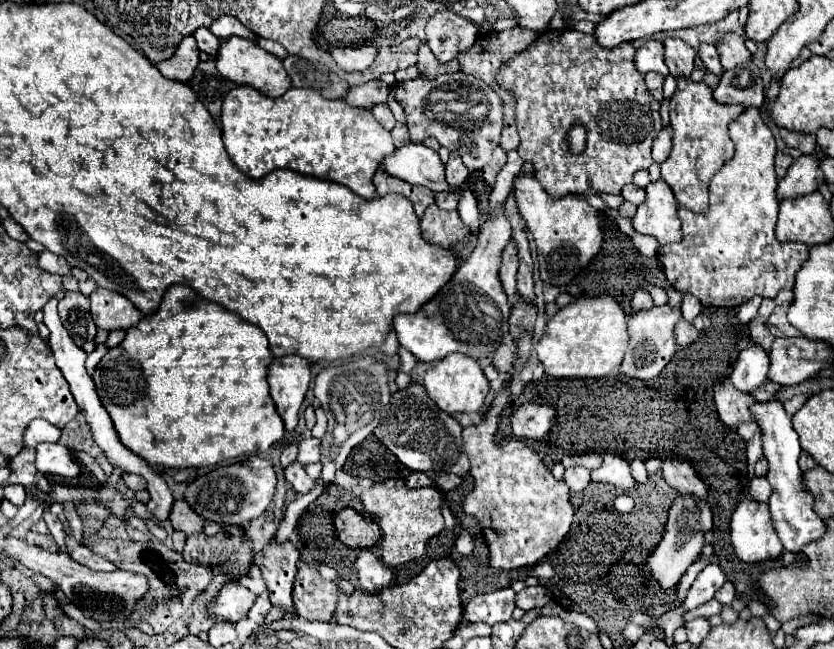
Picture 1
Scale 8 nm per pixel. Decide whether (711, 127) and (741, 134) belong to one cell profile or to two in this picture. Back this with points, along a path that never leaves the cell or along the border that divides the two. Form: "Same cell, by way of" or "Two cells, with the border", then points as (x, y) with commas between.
Two cells, with the border (710, 183), (710, 179), (718, 172), (718, 169), (721, 169), (722, 165), (726, 164), (735, 155), (735, 143), (730, 137), (729, 126), (747, 108)

